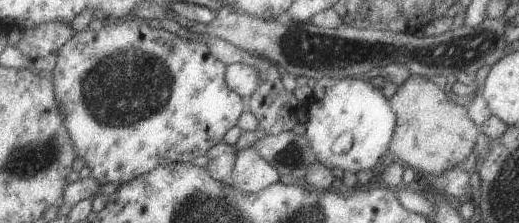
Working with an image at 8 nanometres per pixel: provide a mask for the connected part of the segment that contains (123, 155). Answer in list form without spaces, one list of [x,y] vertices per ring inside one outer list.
[[[134,17],[131,21],[115,25],[108,20],[99,30],[82,29],[74,34],[66,44],[60,48],[56,67],[52,71],[52,77],[56,86],[56,97],[60,104],[66,127],[69,129],[70,137],[75,145],[78,157],[85,160],[85,166],[91,169],[92,178],[96,178],[101,185],[114,183],[122,186],[137,177],[150,173],[153,169],[179,162],[191,162],[205,155],[205,153],[220,141],[228,129],[236,125],[236,119],[240,113],[246,110],[242,99],[227,85],[226,65],[216,59],[204,42],[193,41],[189,38],[179,37],[166,29],[153,29],[144,22],[143,18]]]

